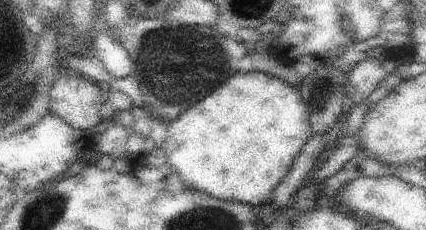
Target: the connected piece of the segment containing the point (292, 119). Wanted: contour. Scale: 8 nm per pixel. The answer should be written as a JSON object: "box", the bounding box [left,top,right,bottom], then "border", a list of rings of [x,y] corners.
{"box":[161,71,313,206],"border":[[[255,71],[251,73],[236,73],[232,75],[227,81],[224,81],[220,88],[217,88],[212,94],[208,95],[204,100],[201,100],[186,109],[184,113],[180,115],[172,124],[168,127],[166,142],[161,146],[165,157],[167,158],[168,166],[175,170],[175,173],[181,178],[184,184],[192,187],[193,190],[197,190],[206,193],[208,196],[222,199],[223,201],[241,202],[250,206],[264,205],[269,203],[273,199],[274,191],[298,155],[300,151],[308,144],[308,141],[313,137],[311,131],[311,122],[309,119],[309,110],[307,104],[304,103],[300,96],[299,89],[289,85],[282,79],[270,76],[269,74]]]}

